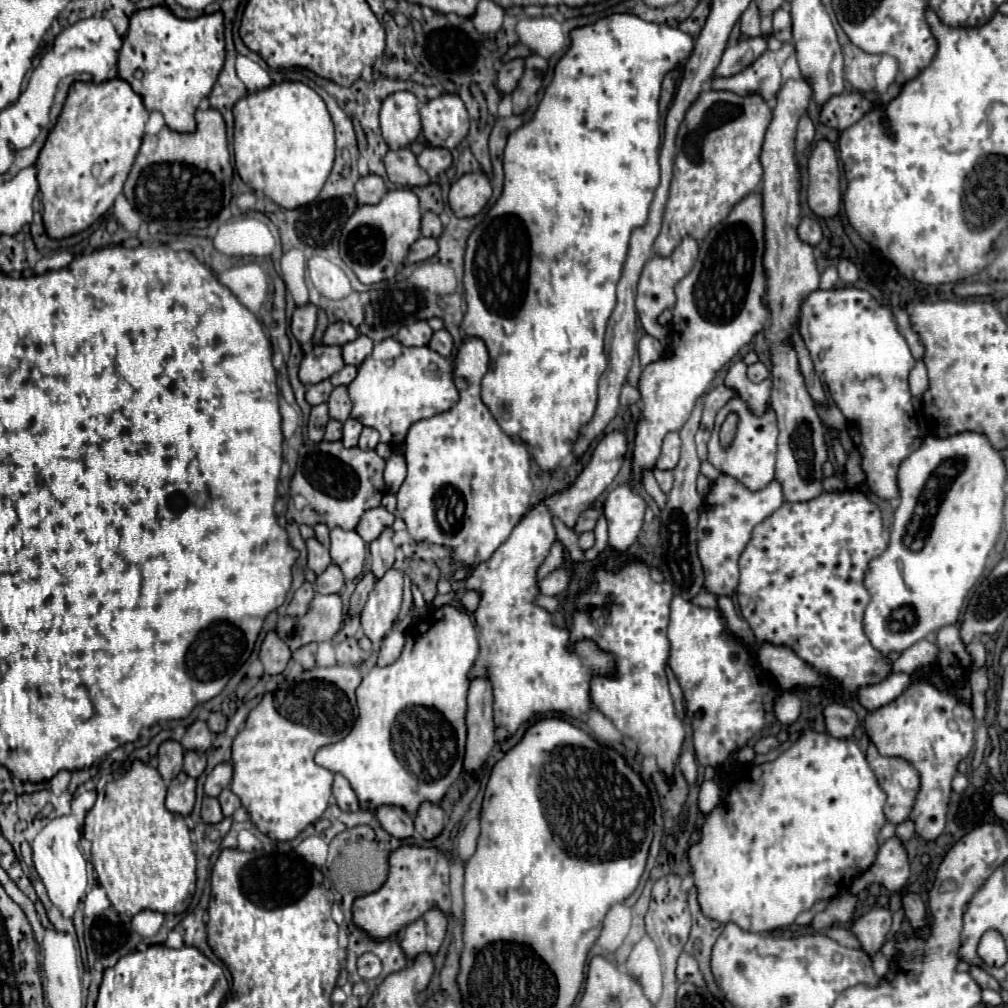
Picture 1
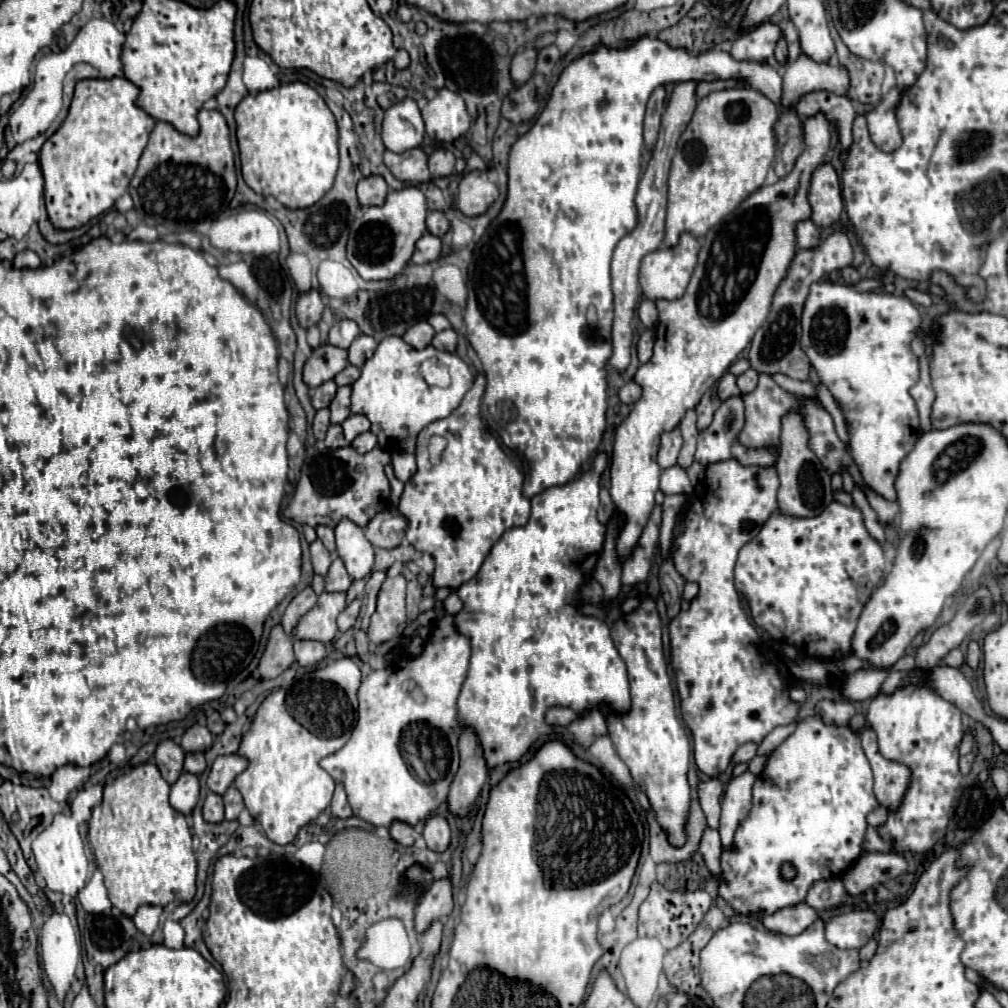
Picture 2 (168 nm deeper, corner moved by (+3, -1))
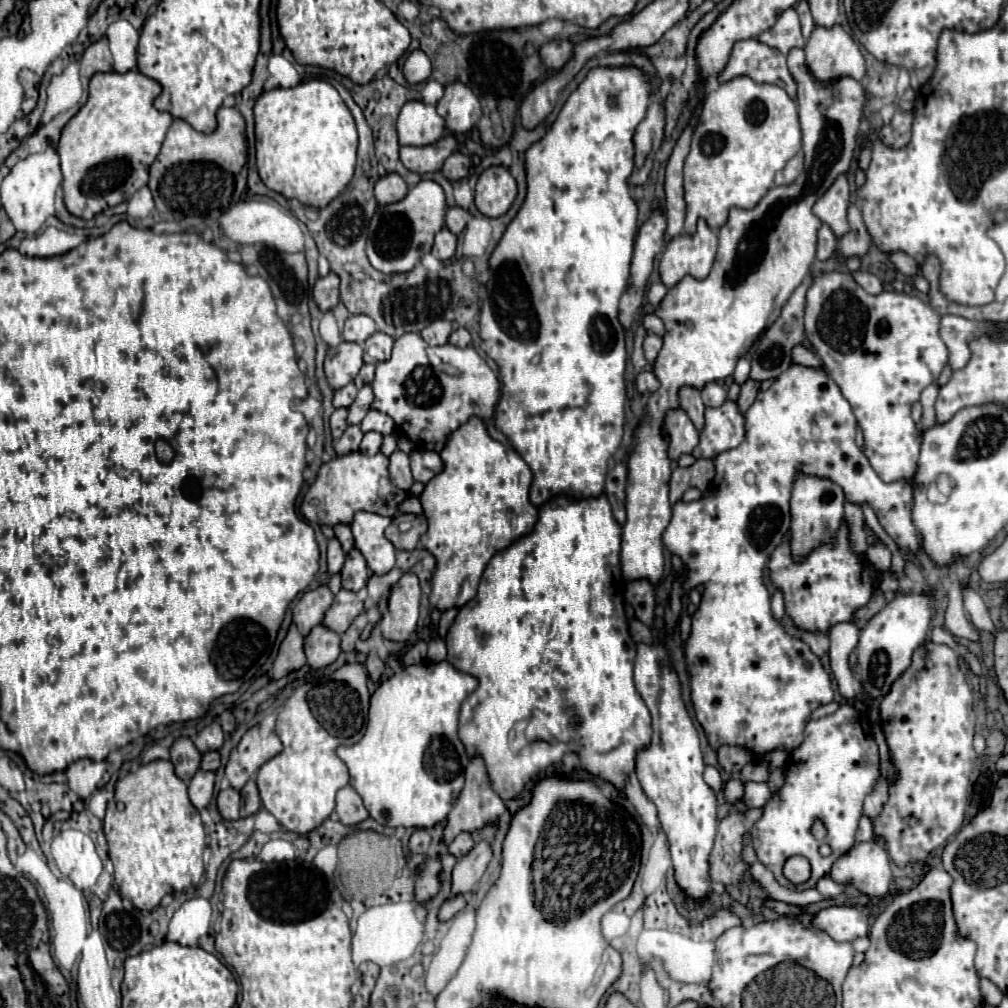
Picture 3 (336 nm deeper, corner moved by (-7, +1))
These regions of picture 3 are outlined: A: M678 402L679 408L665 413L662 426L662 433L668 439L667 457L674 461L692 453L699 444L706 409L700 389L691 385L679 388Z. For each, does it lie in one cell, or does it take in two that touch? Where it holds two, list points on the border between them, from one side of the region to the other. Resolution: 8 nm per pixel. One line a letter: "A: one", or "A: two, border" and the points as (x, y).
A: two, border (679, 407), (686, 413), (699, 431)

